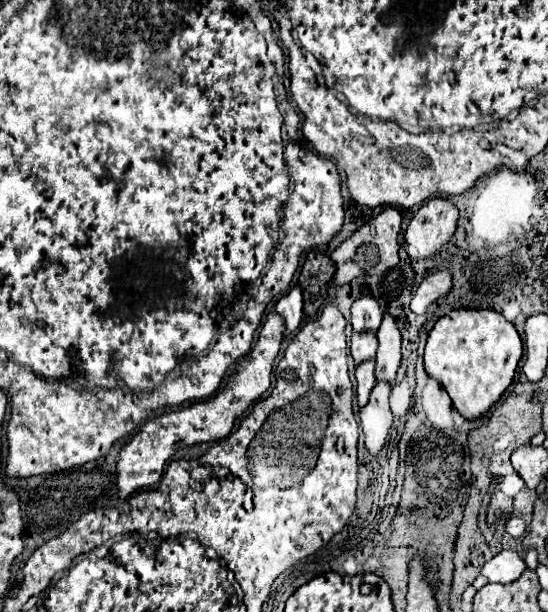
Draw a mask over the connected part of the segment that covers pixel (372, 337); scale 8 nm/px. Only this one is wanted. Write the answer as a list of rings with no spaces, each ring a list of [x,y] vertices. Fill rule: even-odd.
[[[374,331],[352,333],[350,353],[352,353],[356,365],[362,363],[362,361],[366,361],[366,359],[374,359],[376,349],[378,349],[378,339],[376,339],[376,333]]]

